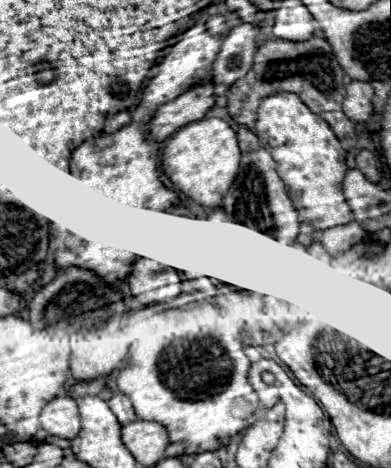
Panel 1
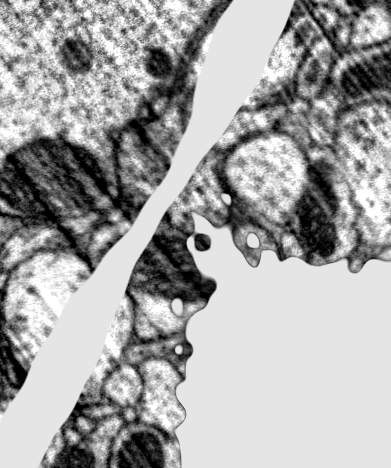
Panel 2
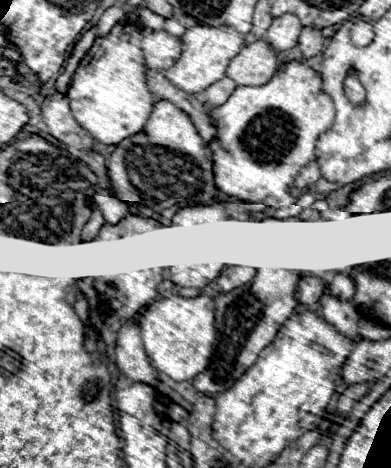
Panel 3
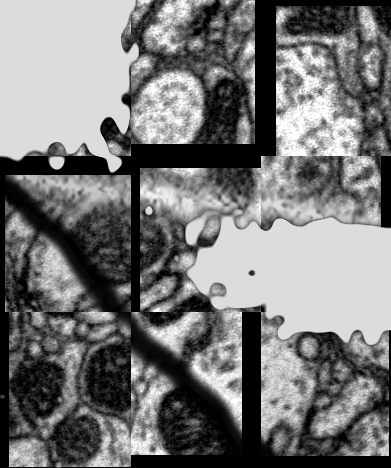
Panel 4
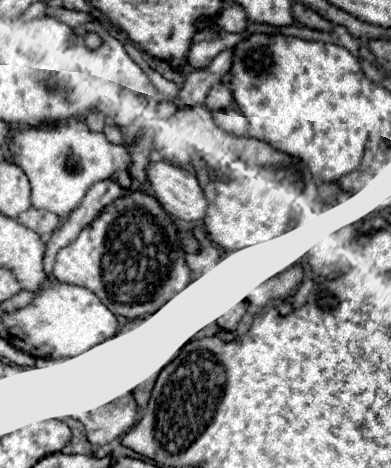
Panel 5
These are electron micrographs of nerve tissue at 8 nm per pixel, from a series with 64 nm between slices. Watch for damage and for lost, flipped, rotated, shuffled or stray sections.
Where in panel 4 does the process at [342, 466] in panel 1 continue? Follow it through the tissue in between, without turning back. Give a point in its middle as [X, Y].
[342, 373]

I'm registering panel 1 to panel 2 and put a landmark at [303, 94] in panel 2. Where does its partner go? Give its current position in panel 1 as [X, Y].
[222, 79]

